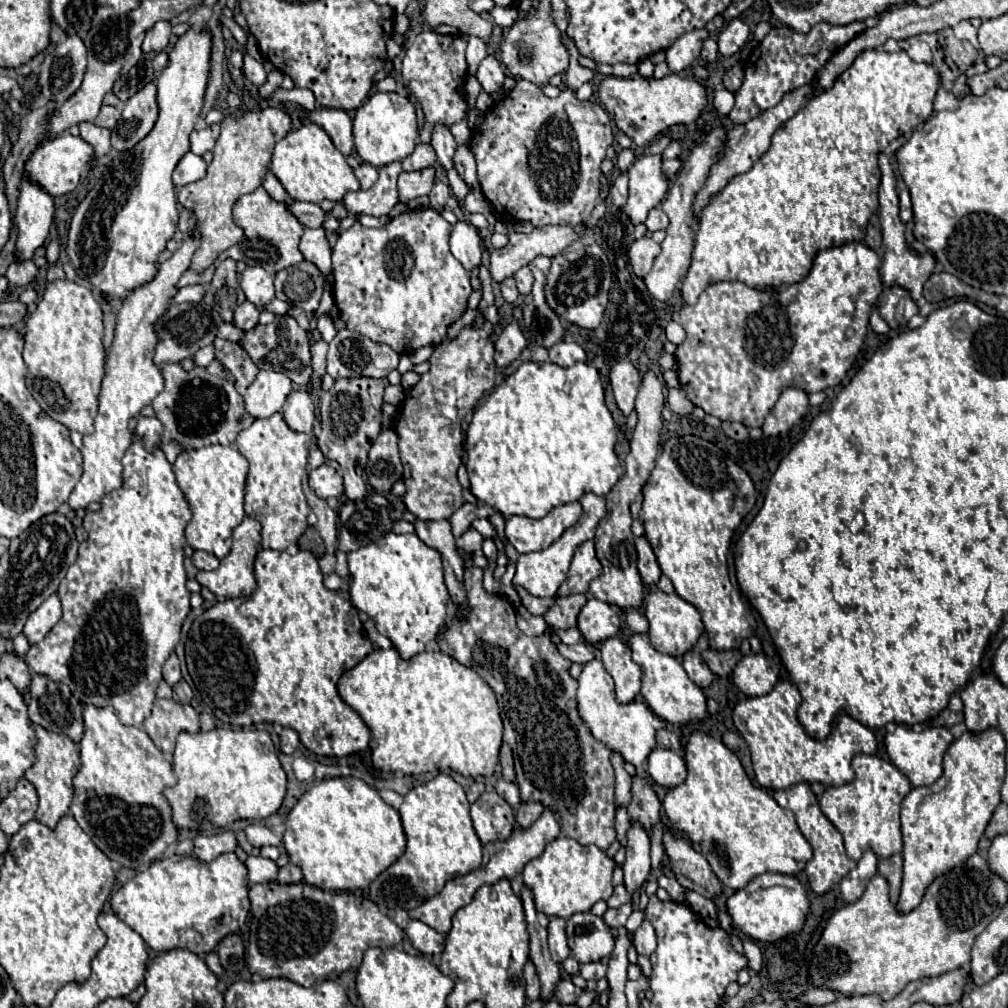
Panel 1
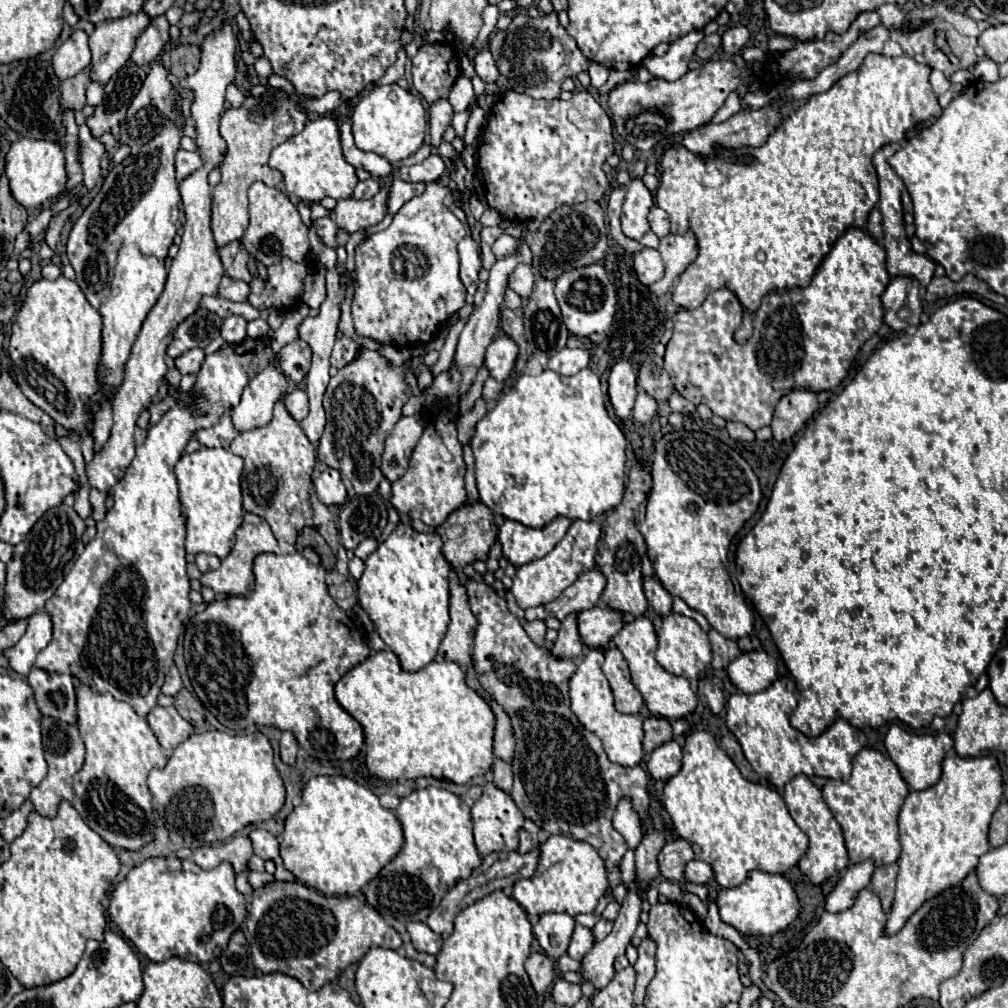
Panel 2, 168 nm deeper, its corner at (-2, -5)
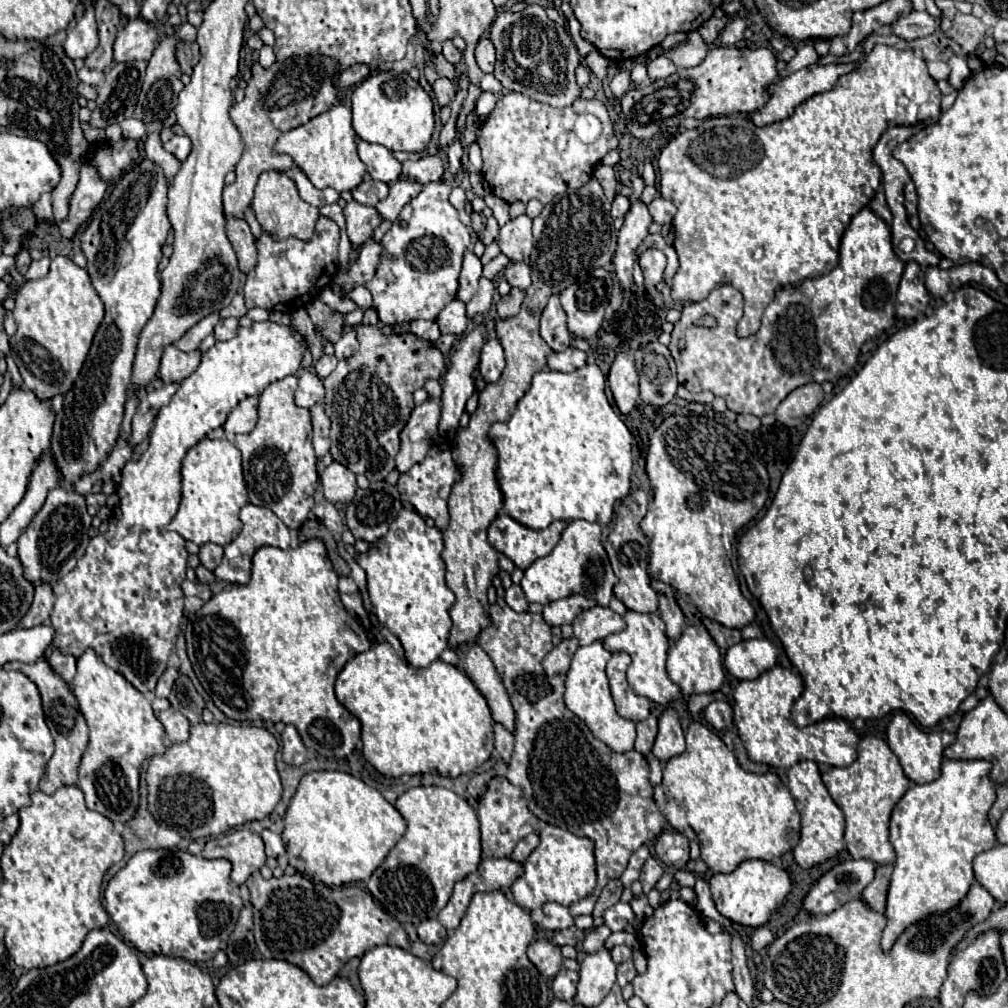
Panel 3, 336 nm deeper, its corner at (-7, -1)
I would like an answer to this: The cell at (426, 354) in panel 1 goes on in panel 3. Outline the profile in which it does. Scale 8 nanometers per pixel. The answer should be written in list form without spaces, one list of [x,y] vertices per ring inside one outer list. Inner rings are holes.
[[[427,380],[425,390],[429,392],[429,400],[423,402],[421,406],[413,408],[409,422],[401,432],[401,450],[397,454],[397,470],[399,472],[405,472],[413,464],[419,464],[433,444],[429,430],[437,430],[437,422],[441,416],[441,404],[439,404],[441,384],[439,384],[439,380]]]

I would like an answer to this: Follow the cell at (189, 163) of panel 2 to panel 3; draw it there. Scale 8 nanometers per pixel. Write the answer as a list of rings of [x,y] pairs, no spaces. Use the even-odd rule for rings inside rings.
[[[173,136],[171,140],[167,140],[167,142],[163,144],[163,148],[165,148],[167,152],[175,154],[175,158],[183,162],[183,160],[189,156],[189,152],[191,152],[191,140],[189,140],[187,136]]]

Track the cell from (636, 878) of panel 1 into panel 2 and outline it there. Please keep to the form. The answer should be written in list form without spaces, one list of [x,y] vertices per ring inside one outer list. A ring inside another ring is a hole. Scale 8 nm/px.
[[[634,880],[628,886],[626,898],[622,902],[620,914],[614,920],[612,932],[594,944],[592,952],[582,960],[580,974],[584,974],[588,980],[594,982],[596,990],[602,990],[612,978],[614,978],[614,958],[624,954],[626,946],[630,944],[630,938],[638,926],[640,918],[640,904],[642,904],[642,894],[640,894],[640,882]]]

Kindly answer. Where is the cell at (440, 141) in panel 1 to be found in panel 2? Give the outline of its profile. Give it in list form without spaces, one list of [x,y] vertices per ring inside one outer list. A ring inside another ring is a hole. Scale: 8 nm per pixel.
[[[438,100],[434,106],[430,106],[430,142],[434,148],[438,148],[444,140],[446,128],[452,124],[454,110],[448,100]]]

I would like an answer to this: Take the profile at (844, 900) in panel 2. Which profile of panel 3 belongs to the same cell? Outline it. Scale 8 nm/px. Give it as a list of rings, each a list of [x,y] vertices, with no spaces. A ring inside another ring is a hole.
[[[845,860],[825,872],[803,900],[809,914],[831,914],[849,900],[861,896],[863,888],[873,880],[875,864],[871,860]]]

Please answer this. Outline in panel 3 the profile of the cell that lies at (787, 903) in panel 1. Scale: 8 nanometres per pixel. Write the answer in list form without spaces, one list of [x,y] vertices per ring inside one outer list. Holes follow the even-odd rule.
[[[743,860],[735,872],[729,874],[713,874],[709,878],[709,888],[713,894],[713,902],[721,916],[729,918],[731,922],[743,926],[763,926],[769,922],[771,914],[781,908],[785,896],[791,890],[791,880],[783,868],[777,868],[765,860]]]

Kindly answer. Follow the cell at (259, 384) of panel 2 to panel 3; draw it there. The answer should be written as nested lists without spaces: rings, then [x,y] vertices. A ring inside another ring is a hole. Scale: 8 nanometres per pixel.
[[[255,396],[241,400],[227,416],[223,430],[231,434],[249,434],[257,424],[257,404],[259,400]]]

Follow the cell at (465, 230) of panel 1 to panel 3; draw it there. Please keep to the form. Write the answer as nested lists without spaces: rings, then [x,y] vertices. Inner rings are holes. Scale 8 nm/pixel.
[[[467,250],[465,258],[463,258],[461,276],[459,276],[457,300],[467,304],[479,290],[479,278],[481,278],[481,262],[479,262],[479,258],[471,250]]]

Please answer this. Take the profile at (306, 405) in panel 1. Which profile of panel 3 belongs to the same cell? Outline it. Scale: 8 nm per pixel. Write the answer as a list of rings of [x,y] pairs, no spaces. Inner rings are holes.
[[[303,370],[299,374],[299,386],[295,392],[295,404],[303,408],[311,408],[317,402],[323,402],[325,398],[325,388],[323,380],[313,372],[313,370]]]

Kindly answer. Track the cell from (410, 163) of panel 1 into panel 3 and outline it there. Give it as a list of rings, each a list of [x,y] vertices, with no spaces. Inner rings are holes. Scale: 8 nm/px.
[[[427,156],[421,160],[407,160],[403,162],[403,178],[415,180],[419,184],[437,182],[445,172],[441,156]]]

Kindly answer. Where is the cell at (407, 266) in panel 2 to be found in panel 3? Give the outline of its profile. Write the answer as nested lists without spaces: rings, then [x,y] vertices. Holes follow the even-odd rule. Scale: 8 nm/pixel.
[[[431,182],[423,186],[417,198],[413,198],[393,228],[383,236],[381,264],[365,286],[373,296],[373,306],[379,312],[381,322],[411,322],[411,320],[435,320],[437,314],[457,296],[459,272],[463,252],[471,244],[469,228],[459,220],[457,210],[449,202],[451,184]]]

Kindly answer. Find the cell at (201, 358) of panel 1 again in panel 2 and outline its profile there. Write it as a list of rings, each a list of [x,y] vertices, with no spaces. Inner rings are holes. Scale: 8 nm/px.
[[[194,348],[186,354],[182,354],[180,358],[174,360],[176,368],[182,372],[182,374],[188,374],[188,372],[198,372],[202,368],[202,362],[204,362],[204,350],[202,348]]]

